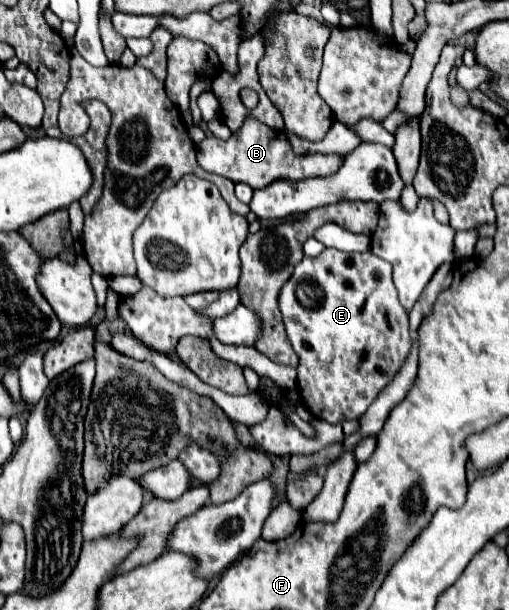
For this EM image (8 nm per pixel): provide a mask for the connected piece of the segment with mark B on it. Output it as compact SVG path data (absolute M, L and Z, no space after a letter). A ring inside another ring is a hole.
M246 117L242 129L234 131L230 139L218 139L214 135L206 135L204 141L198 145L198 163L202 169L210 173L218 173L228 177L230 181L248 183L252 189L262 189L274 181L300 181L306 177L318 177L334 173L342 163L342 153L310 153L298 155L286 135L286 131L270 129L266 123L256 121L254 117Z

